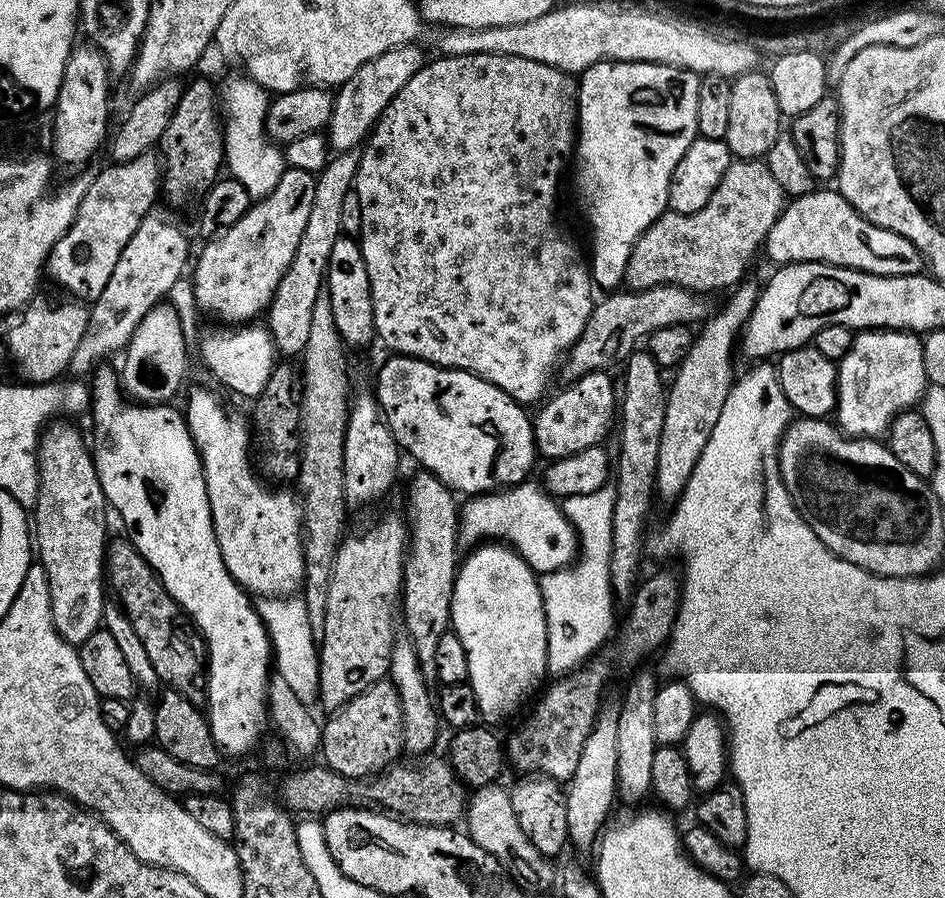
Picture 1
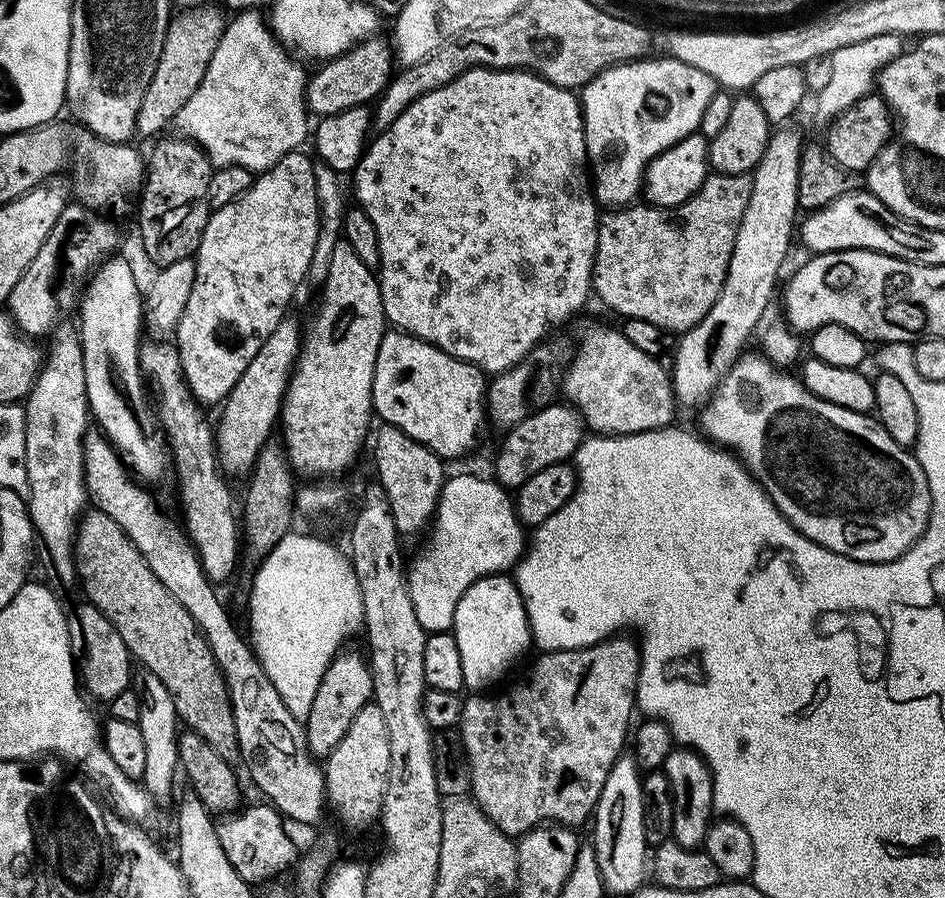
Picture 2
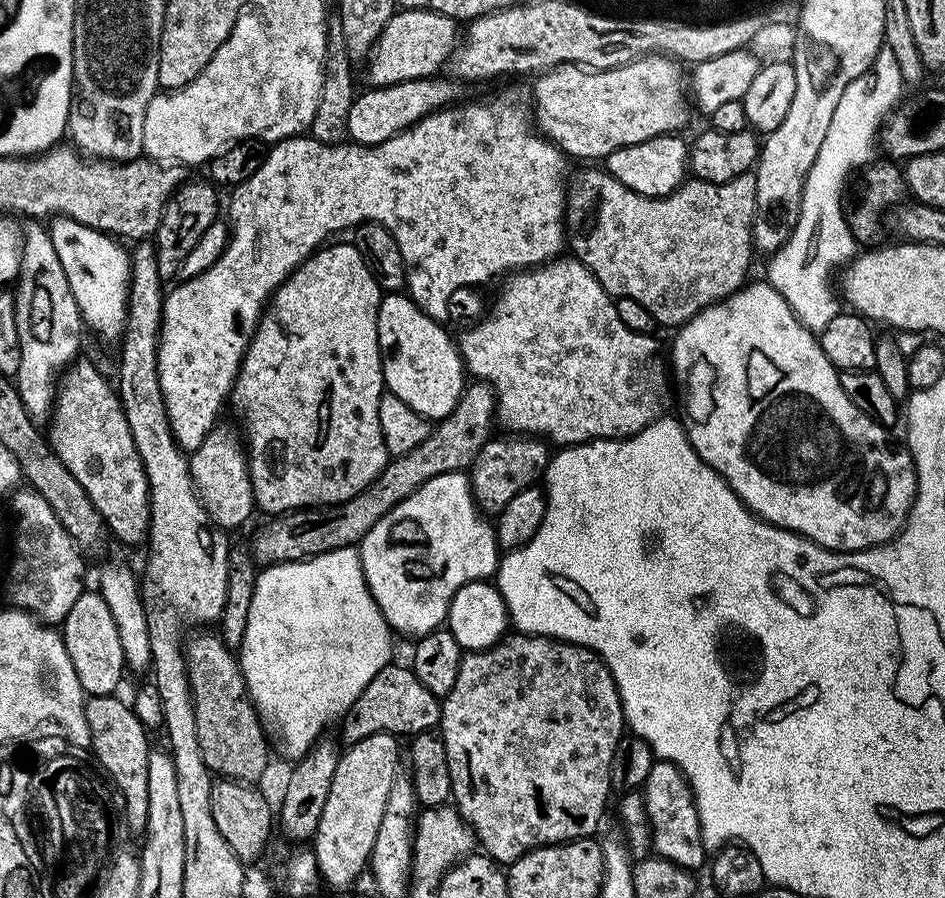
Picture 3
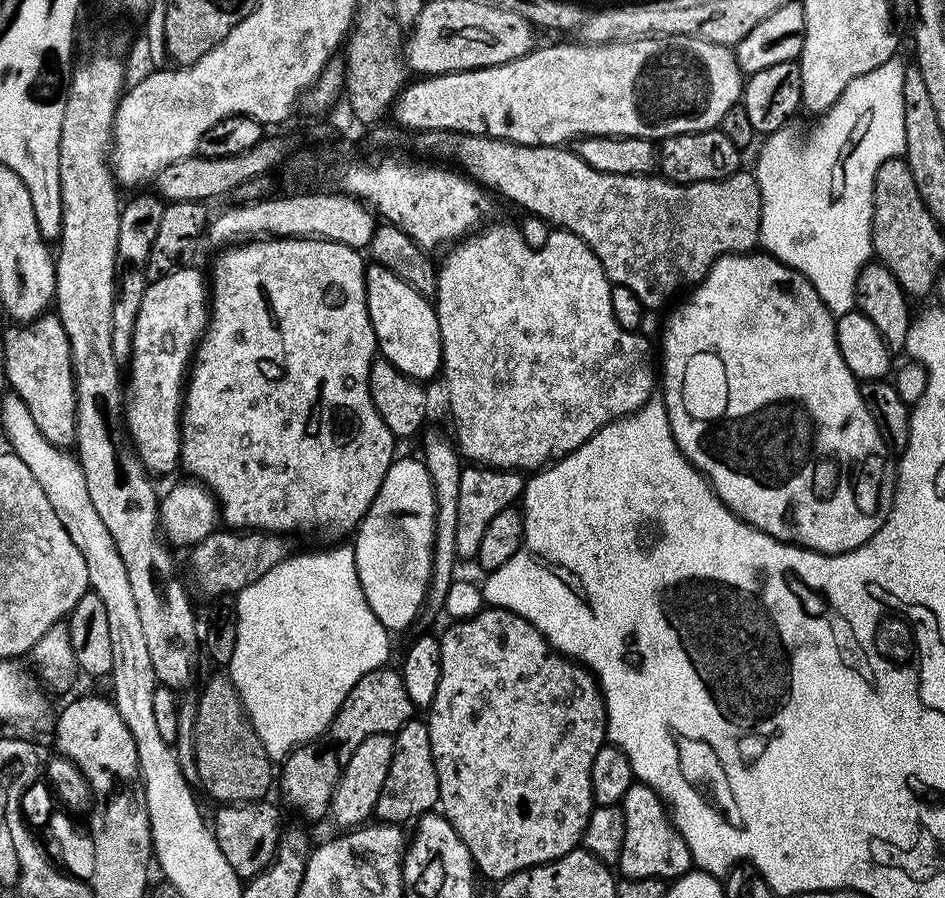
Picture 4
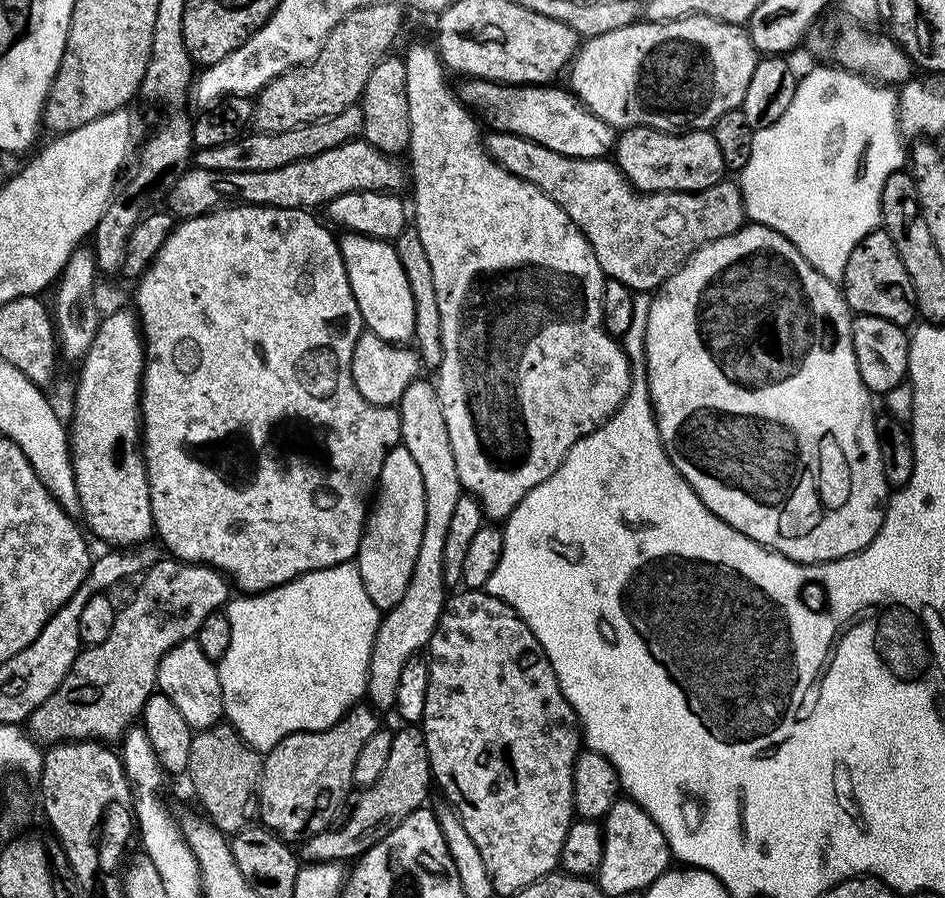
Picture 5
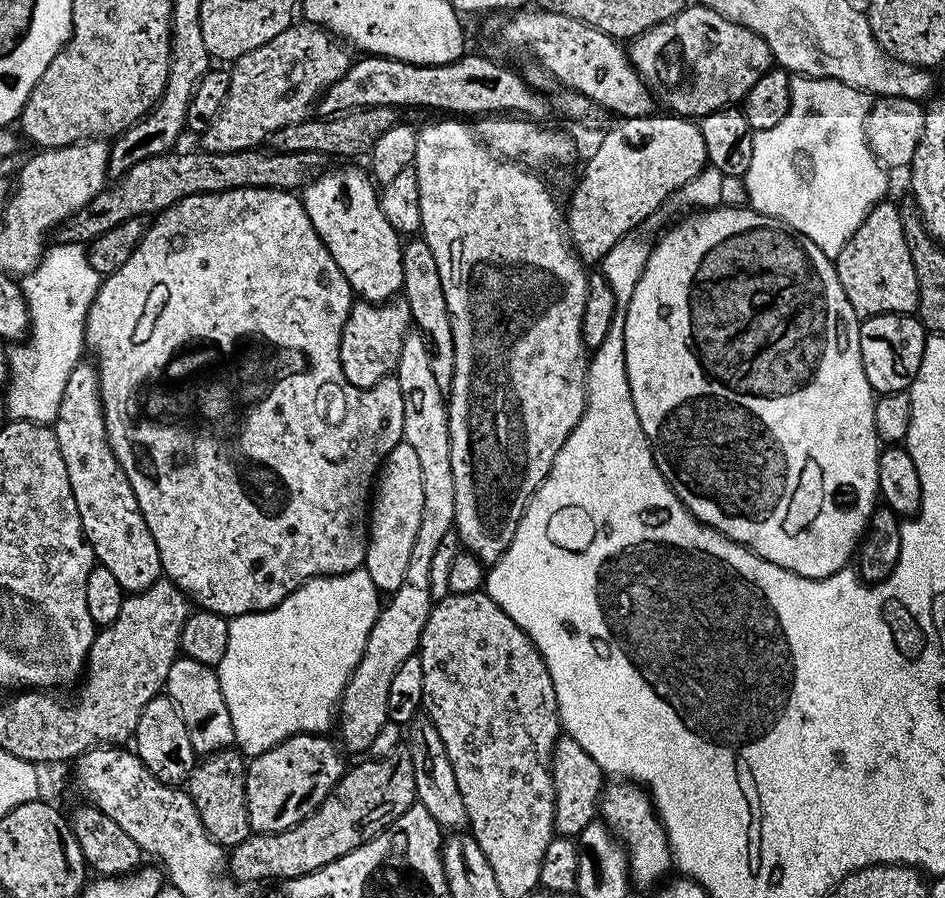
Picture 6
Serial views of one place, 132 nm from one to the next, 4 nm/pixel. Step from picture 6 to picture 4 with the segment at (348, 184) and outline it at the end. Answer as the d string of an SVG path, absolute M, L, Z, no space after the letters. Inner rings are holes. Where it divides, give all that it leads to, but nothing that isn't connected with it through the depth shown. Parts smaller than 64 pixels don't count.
M369 263L364 270L364 281L366 306L374 326L379 355L410 379L428 382L442 368L440 331L433 301L406 286L406 282L402 282L402 278L398 278L385 264Z

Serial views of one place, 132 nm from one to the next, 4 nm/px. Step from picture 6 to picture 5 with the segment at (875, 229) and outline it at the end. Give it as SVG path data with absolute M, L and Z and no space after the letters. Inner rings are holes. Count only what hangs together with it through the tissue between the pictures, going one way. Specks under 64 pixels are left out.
M885 230L871 232L869 236L862 238L857 248L852 251L846 262L842 291L844 301L856 314L881 316L903 325L904 320L910 319L917 311L912 276L907 272L891 234Z

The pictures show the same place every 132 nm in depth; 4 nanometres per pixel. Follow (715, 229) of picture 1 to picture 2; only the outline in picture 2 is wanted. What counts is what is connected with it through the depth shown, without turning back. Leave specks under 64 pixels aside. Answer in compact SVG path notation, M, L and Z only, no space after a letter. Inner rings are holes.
M717 172L709 174L700 189L676 208L657 208L647 202L636 202L609 211L612 212L609 216L601 215L592 271L595 299L613 308L620 318L654 322L654 326L670 334L683 334L698 326L698 322L706 318L706 310L714 306L722 290L722 282L726 282L734 238L738 238L738 226L750 202L752 181L751 175Z

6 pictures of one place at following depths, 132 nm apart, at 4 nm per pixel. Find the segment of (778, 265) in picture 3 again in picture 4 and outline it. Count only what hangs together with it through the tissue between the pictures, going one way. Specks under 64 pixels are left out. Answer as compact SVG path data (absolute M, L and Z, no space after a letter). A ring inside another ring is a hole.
M899 55L892 56L888 61L882 62L877 69L870 70L869 73L856 77L840 97L832 103L831 108L819 117L820 120L812 128L812 133L799 144L796 136L789 130L781 130L771 133L768 140L760 148L760 153L756 156L756 168L754 175L760 187L760 197L762 198L762 218L760 219L760 242L759 247L767 255L773 256L775 260L780 260L786 266L790 266L795 272L801 272L808 281L814 286L818 298L826 302L832 300L849 299L850 286L855 285L858 274L863 270L864 265L873 259L873 248L871 242L871 220L873 211L873 196L875 194L875 176L883 163L888 159L903 157L904 147L906 146L906 126L902 118L902 78L906 67L905 61L900 61Z

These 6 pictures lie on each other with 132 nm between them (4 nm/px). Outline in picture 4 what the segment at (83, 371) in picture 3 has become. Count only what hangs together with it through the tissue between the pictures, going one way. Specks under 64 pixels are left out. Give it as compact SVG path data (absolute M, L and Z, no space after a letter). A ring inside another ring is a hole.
M54 314L17 323L4 336L4 376L15 396L30 410L42 437L56 448L71 449L76 443L76 379L72 373L70 340Z

